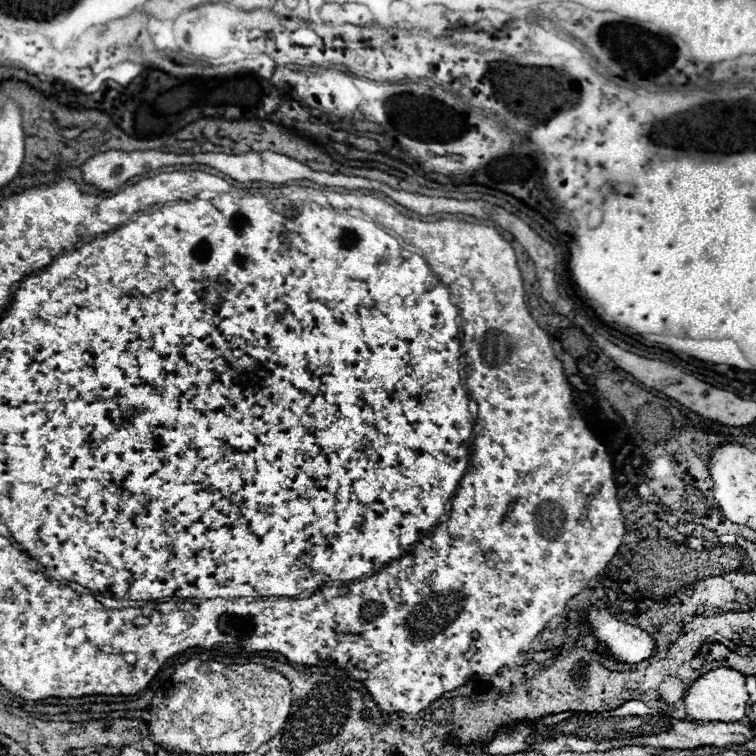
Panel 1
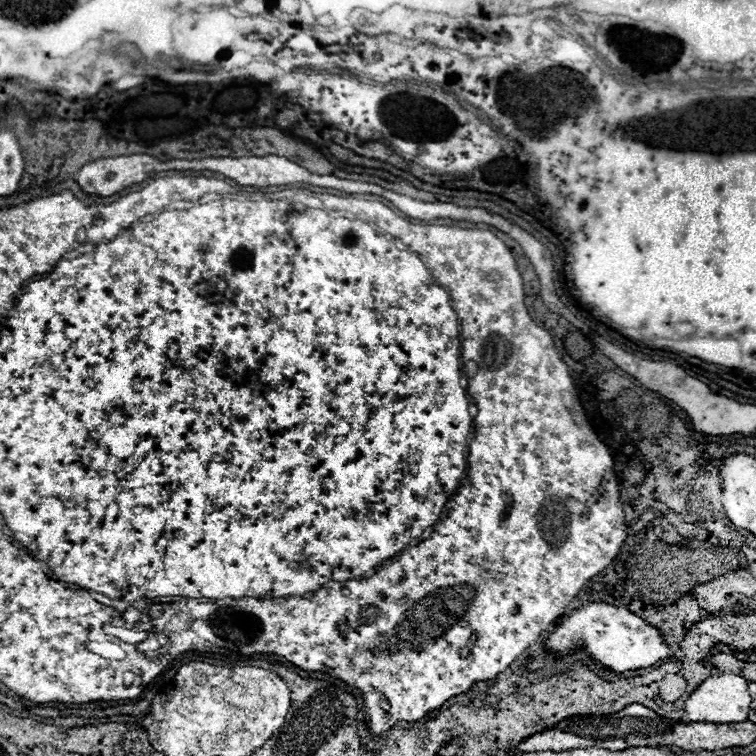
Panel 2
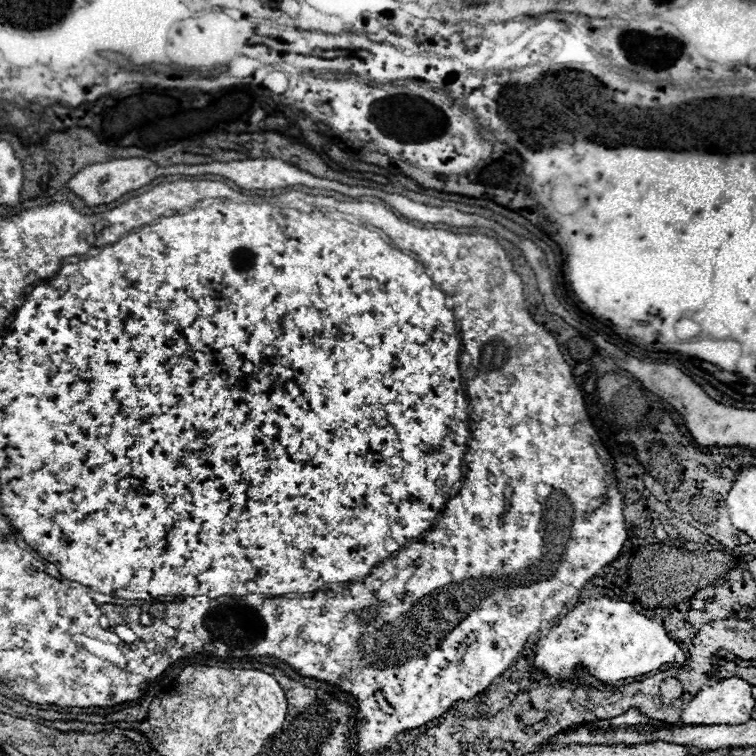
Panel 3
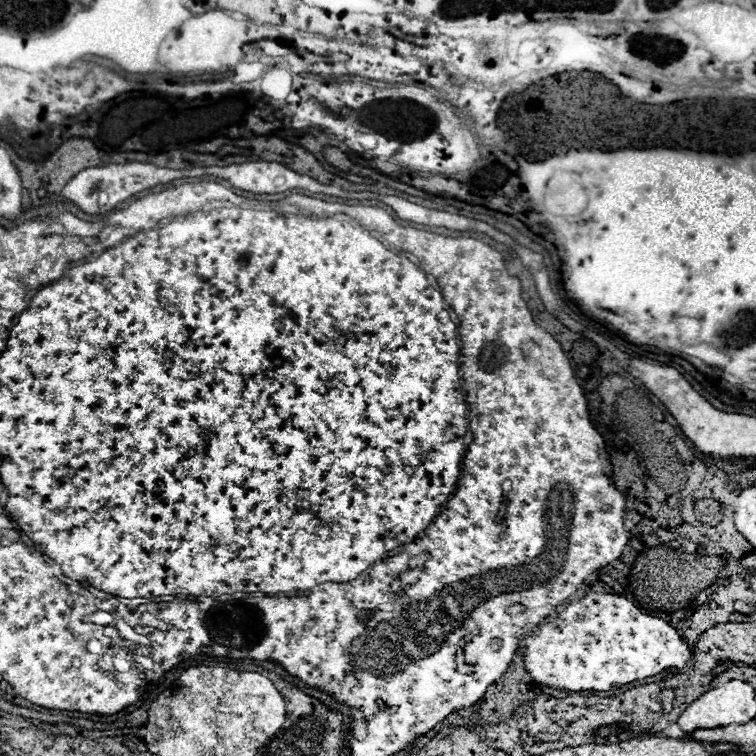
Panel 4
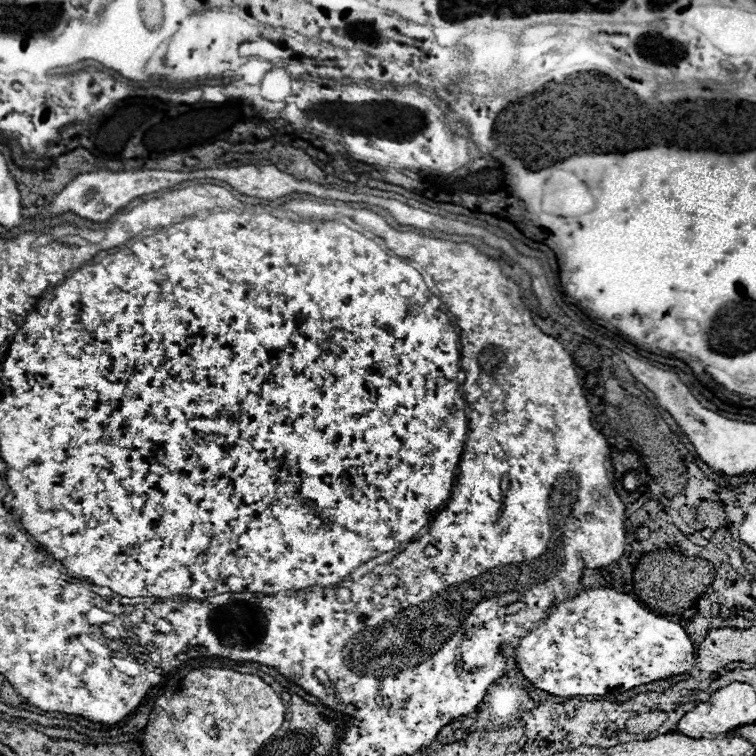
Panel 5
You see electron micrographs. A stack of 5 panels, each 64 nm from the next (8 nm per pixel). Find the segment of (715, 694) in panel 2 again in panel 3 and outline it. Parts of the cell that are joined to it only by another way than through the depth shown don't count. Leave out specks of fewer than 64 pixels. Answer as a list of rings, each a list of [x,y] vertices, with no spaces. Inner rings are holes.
[[[726,678],[722,682],[704,686],[684,708],[680,722],[684,726],[706,726],[706,724],[742,724],[750,720],[750,714],[754,712],[754,698],[752,698],[752,686],[742,678]]]

